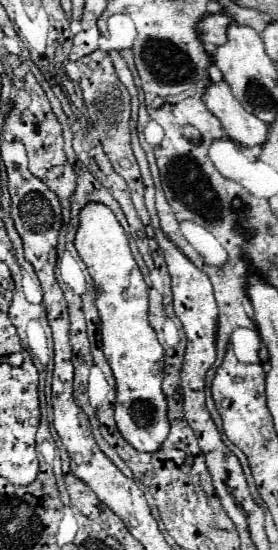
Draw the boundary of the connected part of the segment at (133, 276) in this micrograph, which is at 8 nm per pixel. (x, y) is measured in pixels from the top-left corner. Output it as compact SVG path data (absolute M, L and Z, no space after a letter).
M88 203L80 213L80 227L76 233L76 249L87 267L89 275L94 279L96 287L96 308L102 321L102 349L112 367L116 377L116 425L122 437L136 449L136 451L158 451L164 439L170 433L168 423L168 403L166 395L162 393L162 379L164 379L164 349L158 343L156 331L150 327L148 321L148 285L142 279L142 273L132 257L128 237L114 217L112 209L102 203Z

